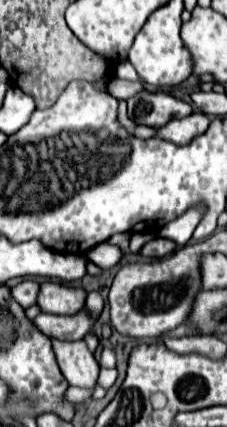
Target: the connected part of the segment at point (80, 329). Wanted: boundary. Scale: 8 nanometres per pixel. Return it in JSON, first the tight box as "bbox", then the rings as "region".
{"bbox":[34,310,92,340],"region":[[[80,310],[80,314],[74,314],[72,318],[60,318],[52,314],[38,314],[34,318],[34,326],[48,338],[58,340],[82,340],[88,330],[92,328],[92,318]]]}

